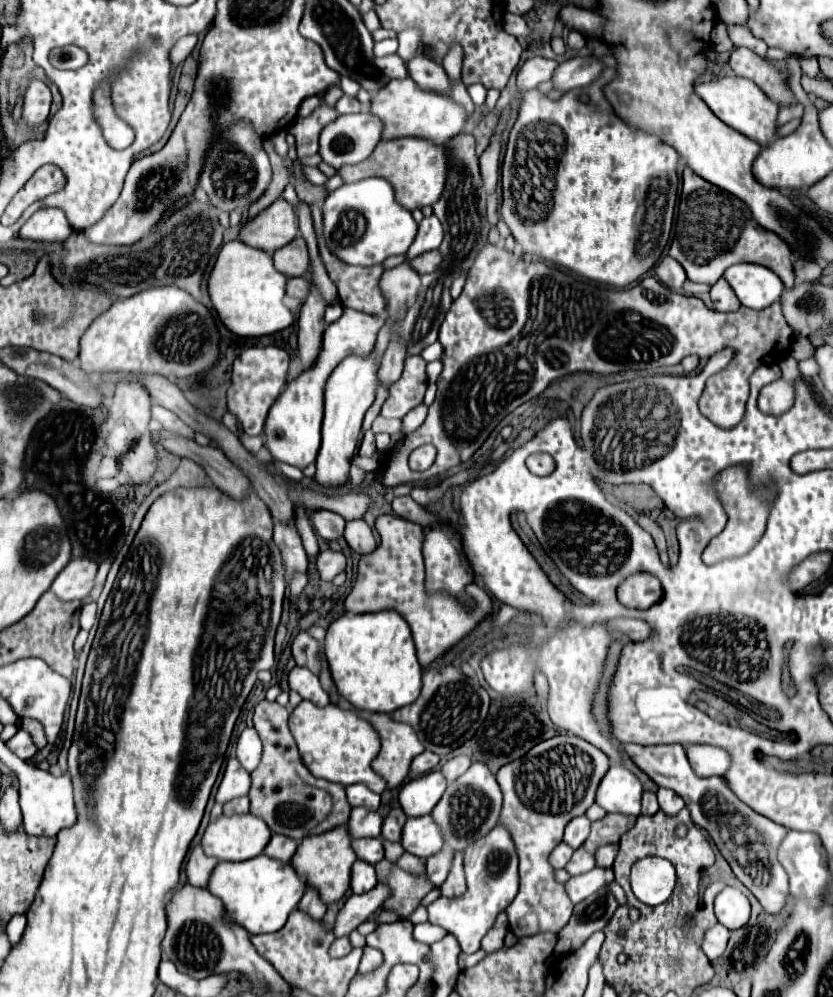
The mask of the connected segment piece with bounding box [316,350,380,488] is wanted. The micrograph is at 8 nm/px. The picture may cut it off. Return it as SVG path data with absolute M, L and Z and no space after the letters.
M372 350L366 356L348 356L330 374L324 388L324 420L322 446L316 458L316 480L326 488L338 488L348 480L348 468L356 454L362 418L372 406L378 388L378 354Z

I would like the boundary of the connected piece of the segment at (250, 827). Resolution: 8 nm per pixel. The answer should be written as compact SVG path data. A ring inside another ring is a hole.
M232 814L212 820L202 836L204 854L218 860L250 860L270 842L270 828L260 816Z

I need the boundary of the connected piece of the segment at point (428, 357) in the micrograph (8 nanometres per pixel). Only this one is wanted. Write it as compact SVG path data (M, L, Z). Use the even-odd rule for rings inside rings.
M434 342L430 346L426 346L420 354L426 362L432 362L432 360L442 360L442 344L440 342Z

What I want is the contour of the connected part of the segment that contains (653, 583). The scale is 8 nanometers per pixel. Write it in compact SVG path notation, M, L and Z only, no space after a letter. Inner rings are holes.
M648 572L632 574L618 586L618 600L628 608L650 608L662 600L662 584Z

